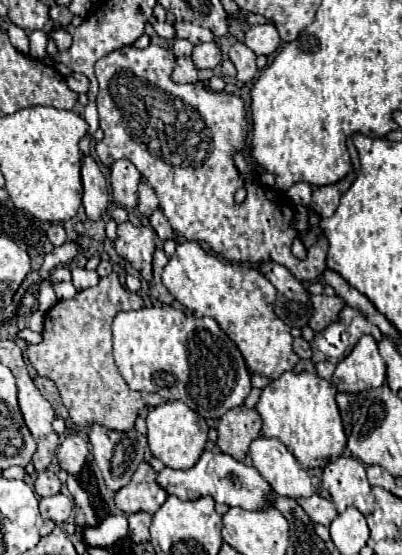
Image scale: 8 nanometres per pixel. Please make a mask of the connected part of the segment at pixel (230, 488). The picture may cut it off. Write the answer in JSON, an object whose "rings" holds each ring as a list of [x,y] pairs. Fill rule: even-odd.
{"rings":[[[207,452],[199,458],[199,462],[189,468],[189,470],[173,470],[173,468],[163,468],[157,474],[157,484],[167,492],[177,496],[179,500],[195,500],[199,496],[211,496],[215,502],[223,502],[227,506],[239,506],[243,510],[259,510],[269,506],[267,494],[273,492],[271,486],[261,478],[261,474],[243,462],[237,462],[229,454],[217,452],[209,458],[207,462]]]}

